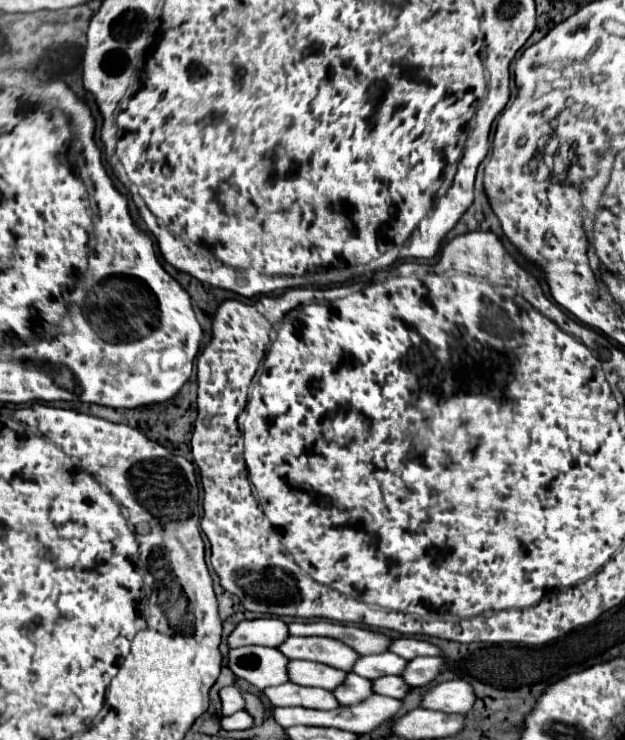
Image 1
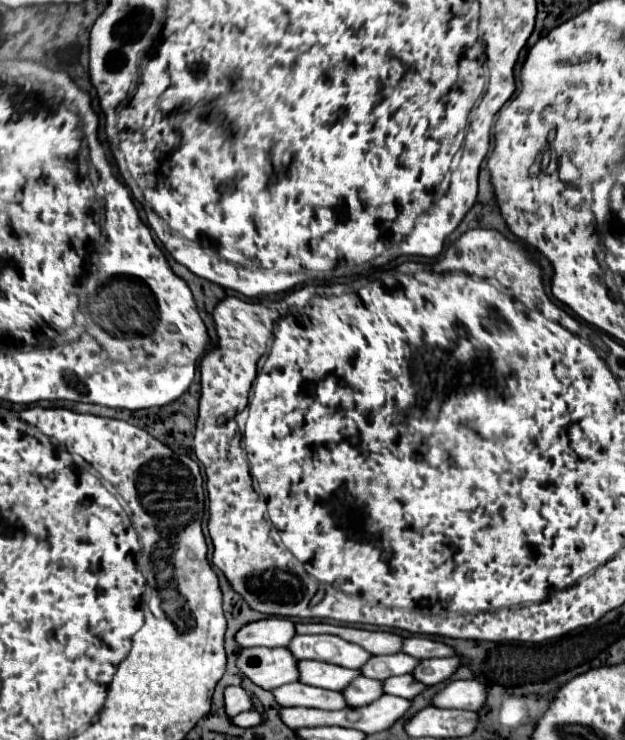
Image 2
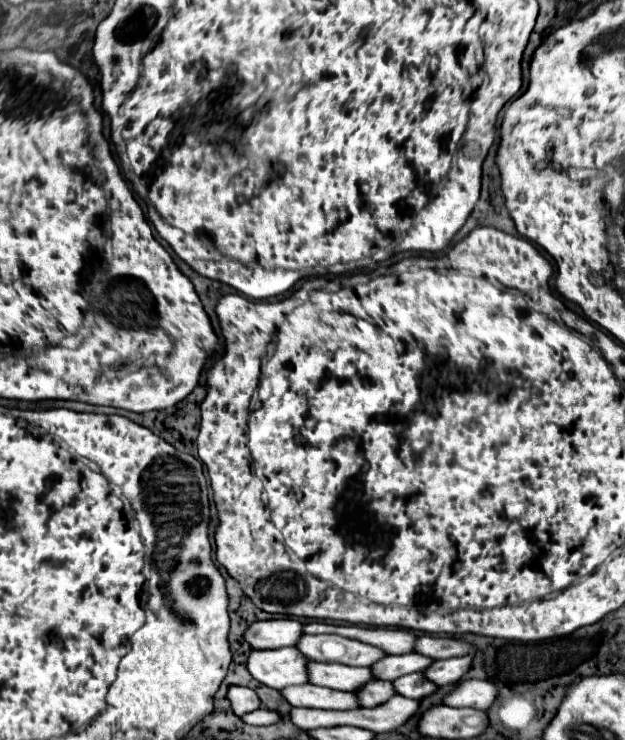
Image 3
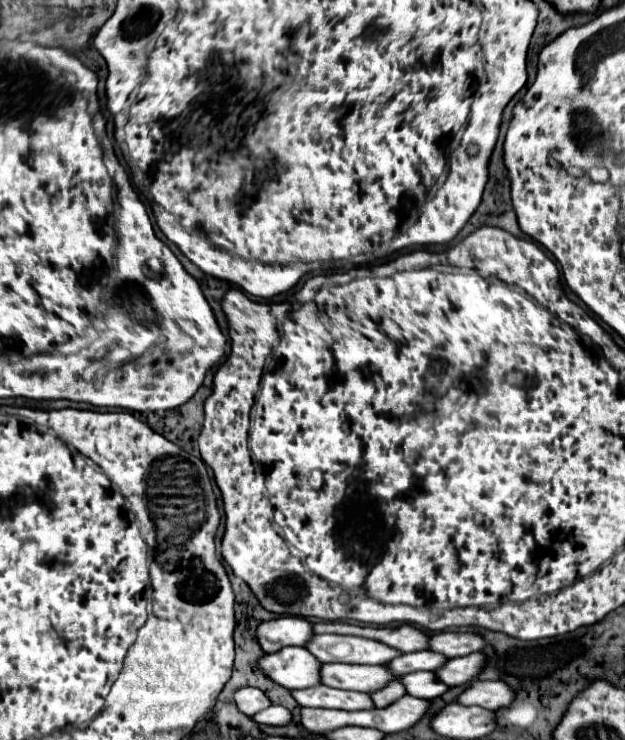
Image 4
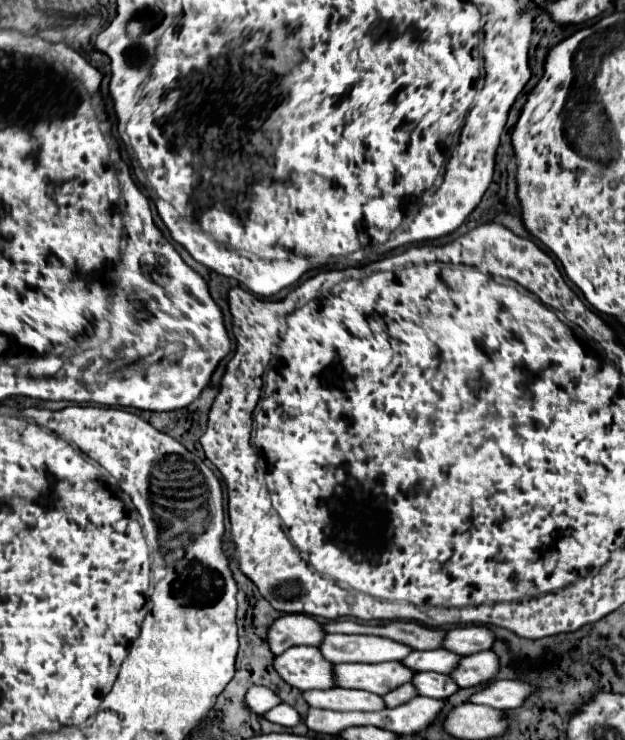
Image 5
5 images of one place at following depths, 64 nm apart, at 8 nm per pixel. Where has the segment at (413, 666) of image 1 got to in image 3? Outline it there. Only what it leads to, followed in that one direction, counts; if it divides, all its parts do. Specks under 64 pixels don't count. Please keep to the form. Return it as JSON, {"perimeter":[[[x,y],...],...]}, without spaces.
{"perimeter":[[[460,656],[460,658],[448,658],[448,660],[436,660],[428,670],[424,670],[424,676],[432,680],[436,686],[448,686],[458,684],[464,680],[466,672],[472,668],[474,656]]]}

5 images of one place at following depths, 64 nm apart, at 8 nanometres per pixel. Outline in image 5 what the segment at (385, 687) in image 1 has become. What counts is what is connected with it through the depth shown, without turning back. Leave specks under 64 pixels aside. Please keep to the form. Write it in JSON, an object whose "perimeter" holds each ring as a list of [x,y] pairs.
{"perimeter":[[[418,672],[412,684],[416,686],[420,696],[438,698],[438,700],[440,698],[446,700],[460,690],[460,686],[454,684],[454,680],[448,674],[438,674],[438,672]]]}

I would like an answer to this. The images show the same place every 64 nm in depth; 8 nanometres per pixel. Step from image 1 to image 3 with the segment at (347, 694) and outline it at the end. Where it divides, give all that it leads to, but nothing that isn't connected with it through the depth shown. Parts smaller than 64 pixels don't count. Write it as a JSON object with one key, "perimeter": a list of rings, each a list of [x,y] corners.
{"perimeter":[[[374,680],[370,684],[366,684],[364,688],[360,688],[358,692],[360,696],[360,704],[366,708],[376,708],[380,704],[384,704],[384,700],[392,698],[396,694],[396,690],[392,688],[392,682],[386,680]]]}

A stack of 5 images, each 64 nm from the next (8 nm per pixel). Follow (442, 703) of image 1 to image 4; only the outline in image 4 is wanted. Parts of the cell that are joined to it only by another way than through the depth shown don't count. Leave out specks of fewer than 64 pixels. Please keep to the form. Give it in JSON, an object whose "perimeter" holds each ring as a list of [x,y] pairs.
{"perimeter":[[[474,680],[468,690],[458,698],[460,704],[466,706],[482,706],[488,708],[492,712],[500,710],[500,708],[508,708],[516,698],[516,692],[512,690],[512,686],[508,686],[506,682],[482,682],[482,680]]]}

